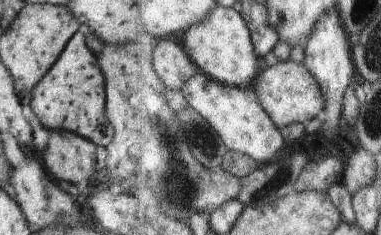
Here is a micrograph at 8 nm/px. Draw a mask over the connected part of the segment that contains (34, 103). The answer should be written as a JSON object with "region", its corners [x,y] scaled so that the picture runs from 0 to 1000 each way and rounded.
{"region":[[[220,132],[189,149],[168,217],[152,238],[142,277],[126,294],[121,319],[100,345],[84,379],[84,421],[76,443],[118,549],[147,557],[184,557],[234,591],[252,621],[283,630],[299,574],[294,528],[283,523],[276,485],[276,353],[262,281],[241,213],[226,200]]]}

